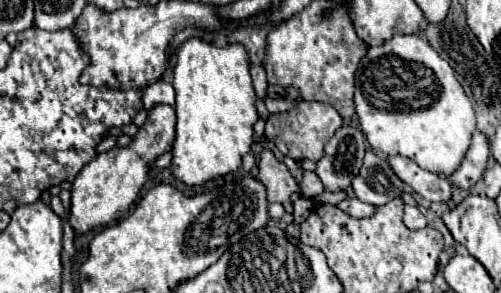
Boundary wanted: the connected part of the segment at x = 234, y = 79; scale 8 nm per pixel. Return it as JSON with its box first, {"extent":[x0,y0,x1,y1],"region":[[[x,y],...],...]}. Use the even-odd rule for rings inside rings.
{"extent":[171,37,259,187],"region":[[[197,37],[187,39],[177,49],[177,61],[173,69],[173,89],[177,93],[177,135],[171,147],[171,173],[177,181],[187,187],[203,185],[211,179],[237,173],[241,169],[241,159],[249,153],[253,145],[253,125],[259,119],[255,109],[255,91],[249,75],[249,57],[243,45],[217,47],[213,43],[201,41]]]}

